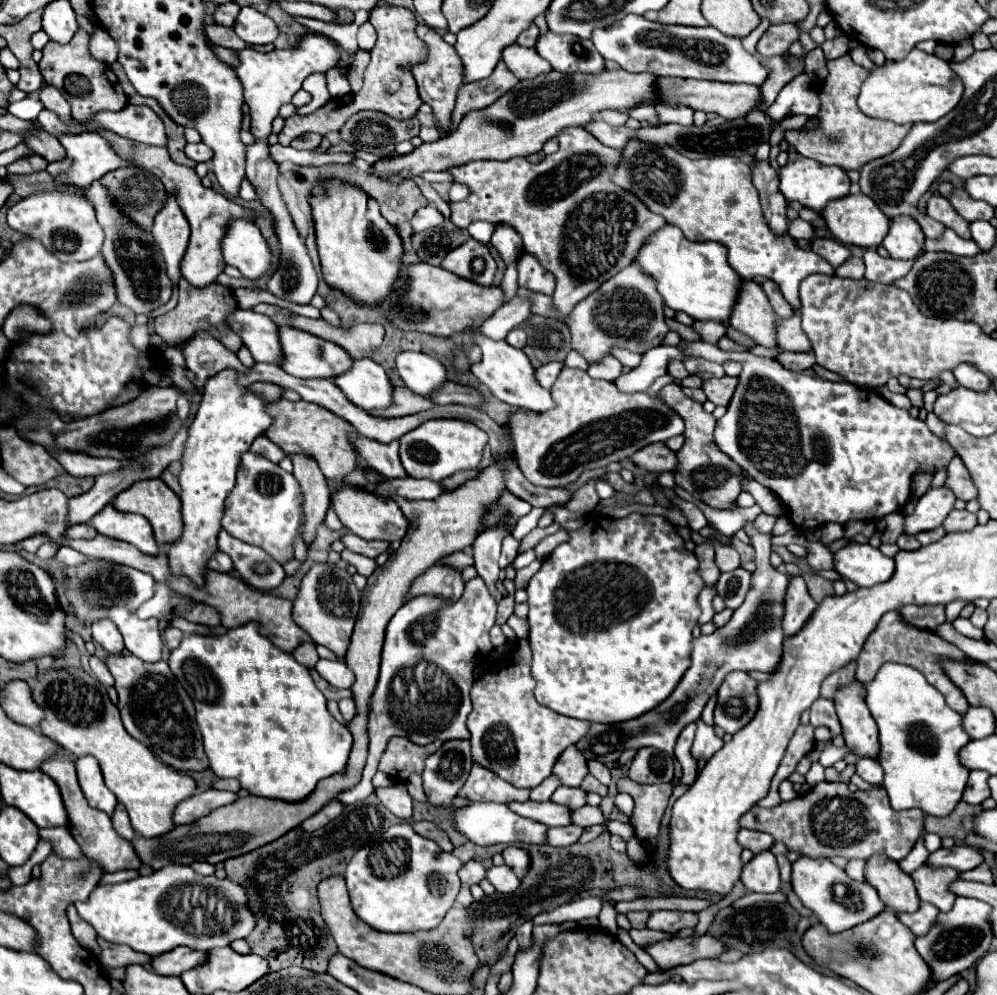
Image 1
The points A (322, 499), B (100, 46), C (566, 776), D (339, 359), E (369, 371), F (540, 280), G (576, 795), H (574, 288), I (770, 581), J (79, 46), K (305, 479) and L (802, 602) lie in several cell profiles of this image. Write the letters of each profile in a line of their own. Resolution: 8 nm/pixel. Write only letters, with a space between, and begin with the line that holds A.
A K
B
C
D
E
F
G
H
I
J
L

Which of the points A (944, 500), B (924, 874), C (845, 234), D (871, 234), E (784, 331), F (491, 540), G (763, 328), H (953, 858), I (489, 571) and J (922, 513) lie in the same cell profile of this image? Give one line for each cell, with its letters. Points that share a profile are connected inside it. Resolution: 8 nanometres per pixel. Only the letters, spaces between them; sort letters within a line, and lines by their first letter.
A J
B
C D
E
F I
G
H

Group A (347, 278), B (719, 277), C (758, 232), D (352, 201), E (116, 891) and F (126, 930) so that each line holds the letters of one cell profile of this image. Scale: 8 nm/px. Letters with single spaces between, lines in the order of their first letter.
A D
B
C
E F

